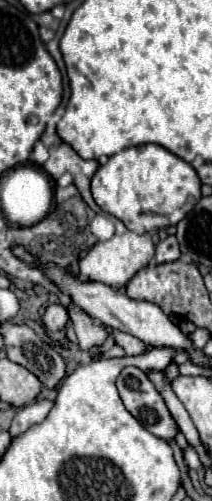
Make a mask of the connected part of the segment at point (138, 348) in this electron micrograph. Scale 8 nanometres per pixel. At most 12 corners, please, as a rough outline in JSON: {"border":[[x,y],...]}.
{"border":[[113,332],[115,342],[129,354],[143,354],[151,346],[131,334]]}

